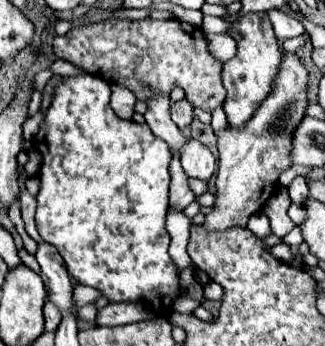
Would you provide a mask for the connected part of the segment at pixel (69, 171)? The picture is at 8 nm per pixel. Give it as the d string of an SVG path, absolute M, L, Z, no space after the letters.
M73 75L73 77L63 77L61 83L55 87L53 99L49 109L45 111L41 123L39 123L39 133L35 135L35 147L39 149L43 163L41 163L41 171L39 171L39 181L41 181L41 189L37 193L37 231L39 235L51 243L53 247L57 247L59 255L63 257L69 275L79 281L81 285L89 285L99 289L109 301L143 301L145 305L149 305L157 315L165 315L171 307L171 301L179 295L179 271L173 265L167 247L169 247L169 235L165 231L165 217L167 217L167 191L169 191L169 161L171 161L171 153L169 147L165 145L165 141L157 139L151 131L147 123L135 123L133 119L121 119L113 113L113 109L109 107L109 97L111 97L111 85L97 77L97 75Z

